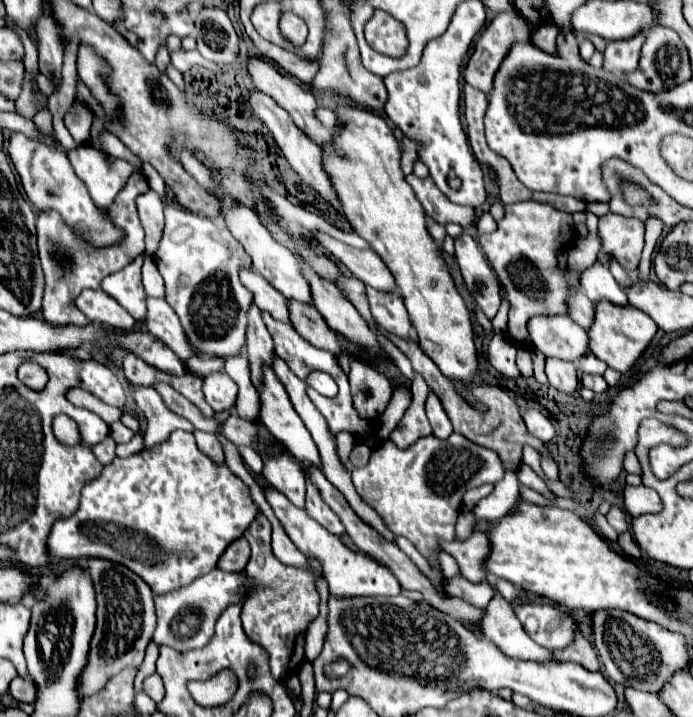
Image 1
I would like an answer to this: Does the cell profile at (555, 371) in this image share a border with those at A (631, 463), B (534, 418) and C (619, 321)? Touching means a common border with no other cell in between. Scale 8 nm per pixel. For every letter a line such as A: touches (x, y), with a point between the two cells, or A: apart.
A: apart
B: apart
C: apart

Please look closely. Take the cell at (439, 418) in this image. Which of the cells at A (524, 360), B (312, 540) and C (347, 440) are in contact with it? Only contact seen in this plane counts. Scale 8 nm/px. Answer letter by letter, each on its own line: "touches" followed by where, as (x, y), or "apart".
A: apart
B: apart
C: apart

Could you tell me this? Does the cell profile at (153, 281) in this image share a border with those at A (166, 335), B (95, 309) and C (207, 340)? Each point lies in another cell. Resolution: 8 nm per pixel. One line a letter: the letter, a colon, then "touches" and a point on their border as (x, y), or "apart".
A: touches (155, 296)
B: apart
C: touches (161, 275)

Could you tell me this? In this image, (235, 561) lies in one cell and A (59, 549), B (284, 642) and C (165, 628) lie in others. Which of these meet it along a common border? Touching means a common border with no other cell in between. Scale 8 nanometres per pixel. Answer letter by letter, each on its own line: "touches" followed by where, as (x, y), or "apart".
A: touches (225, 549)
B: touches (250, 550)
C: touches (229, 571)

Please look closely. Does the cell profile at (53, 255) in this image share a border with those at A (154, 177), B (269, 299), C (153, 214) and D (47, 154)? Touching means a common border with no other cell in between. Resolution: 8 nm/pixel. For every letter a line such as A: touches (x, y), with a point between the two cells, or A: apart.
A: touches (145, 176)
B: apart
C: touches (140, 220)
D: touches (82, 233)

